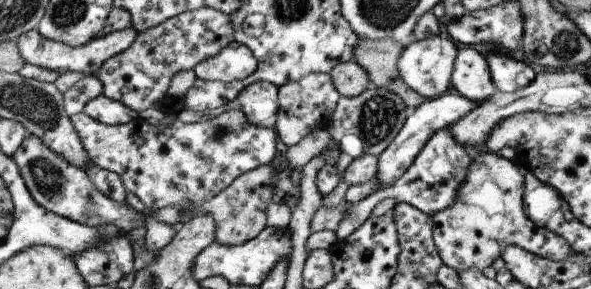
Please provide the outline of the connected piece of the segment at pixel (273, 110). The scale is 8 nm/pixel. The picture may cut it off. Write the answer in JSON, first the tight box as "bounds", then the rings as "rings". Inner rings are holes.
{"bounds":[208,82,280,128],"rings":[[[255,82],[246,87],[240,97],[223,107],[210,109],[208,117],[216,117],[229,110],[241,109],[253,124],[275,128],[280,108],[280,87],[269,82]]]}

